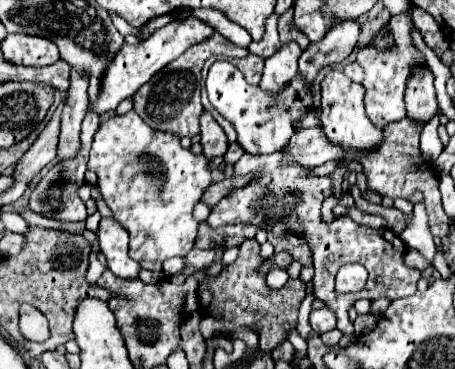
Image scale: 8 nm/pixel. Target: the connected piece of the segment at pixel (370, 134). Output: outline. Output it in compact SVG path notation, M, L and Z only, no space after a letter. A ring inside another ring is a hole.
M330 70L322 80L322 106L320 106L320 120L326 136L340 144L348 152L368 152L374 148L376 142L382 140L382 130L378 130L368 116L364 114L364 88L352 82L344 72Z

